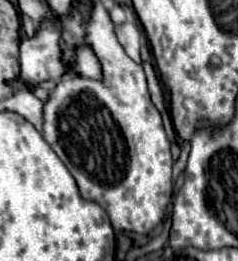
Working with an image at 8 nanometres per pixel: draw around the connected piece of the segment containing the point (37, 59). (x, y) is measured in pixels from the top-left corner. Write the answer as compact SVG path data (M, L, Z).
M44 22L36 38L26 38L20 44L20 78L28 86L42 80L58 80L66 68L60 62L60 22Z

